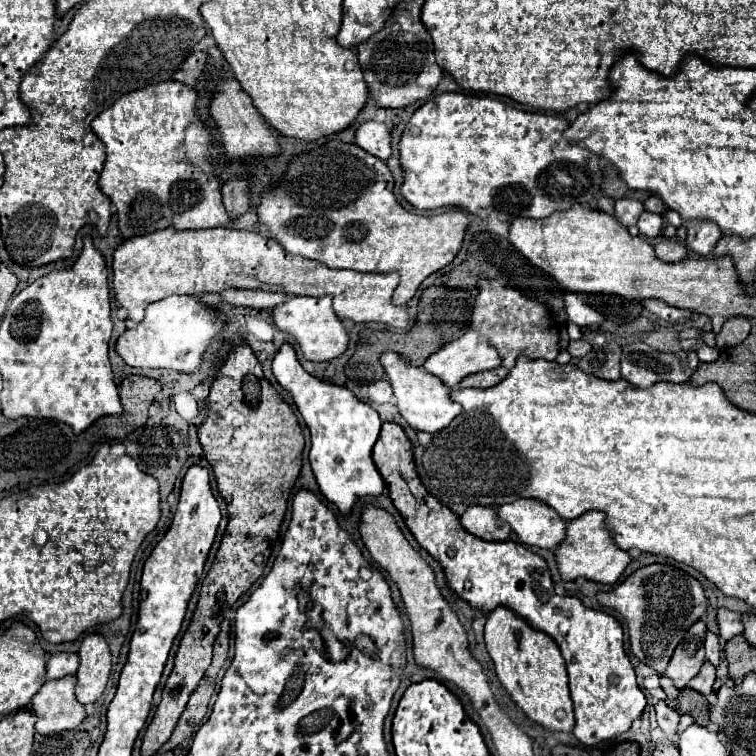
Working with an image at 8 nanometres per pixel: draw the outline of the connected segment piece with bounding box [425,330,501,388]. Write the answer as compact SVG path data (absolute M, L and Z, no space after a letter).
M473 330L465 332L461 338L445 344L441 350L429 356L425 368L443 378L449 388L457 388L457 384L475 372L485 372L501 366L501 358L497 348L489 344L489 340Z

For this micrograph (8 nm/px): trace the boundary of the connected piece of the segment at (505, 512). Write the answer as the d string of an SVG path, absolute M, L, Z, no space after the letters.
M519 498L499 508L499 520L507 522L527 546L555 550L565 538L567 520L553 508L533 498Z

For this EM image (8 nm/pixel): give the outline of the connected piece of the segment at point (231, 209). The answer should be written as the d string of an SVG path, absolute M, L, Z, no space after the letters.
M249 172L245 174L245 178L235 178L229 180L223 188L221 188L221 196L223 196L223 206L227 208L227 214L231 218L239 218L241 214L245 214L249 210L249 200L247 200L247 188L249 188Z

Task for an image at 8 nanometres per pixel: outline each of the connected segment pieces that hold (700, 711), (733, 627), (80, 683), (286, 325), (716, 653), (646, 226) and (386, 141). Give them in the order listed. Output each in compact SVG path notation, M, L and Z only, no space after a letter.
M683 690L683 692L679 694L679 698L675 698L675 700L669 702L669 706L671 706L675 712L679 712L679 714L691 714L697 724L707 726L709 720L707 720L707 710L705 710L705 706L703 706L705 700L701 700L701 698L705 698L705 696L693 692L693 690Z
M721 608L717 612L717 622L719 622L719 636L723 640L731 640L733 636L743 632L743 622L739 612L731 612L727 608Z
M89 634L81 642L75 696L81 704L93 704L105 690L111 672L111 652L101 634Z
M291 296L285 304L273 310L273 322L279 330L291 334L299 344L307 360L325 362L341 356L349 344L349 330L337 318L331 298L313 298L313 296Z
M707 632L705 638L705 650L707 650L707 660L713 666L719 666L719 656L721 656L721 646L719 646L719 636L713 632Z
M645 210L645 212L639 216L637 226L639 226L639 232L641 232L643 236L655 238L655 236L659 236L659 232L661 232L661 228L663 228L663 216Z
M365 122L355 134L355 144L383 162L391 156L391 132L383 122Z

